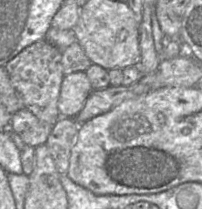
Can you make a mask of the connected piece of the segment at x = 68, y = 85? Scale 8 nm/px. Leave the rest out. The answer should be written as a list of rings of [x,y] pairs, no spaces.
[[[85,72],[65,75],[58,100],[60,115],[65,118],[75,118],[83,109],[92,90]]]

